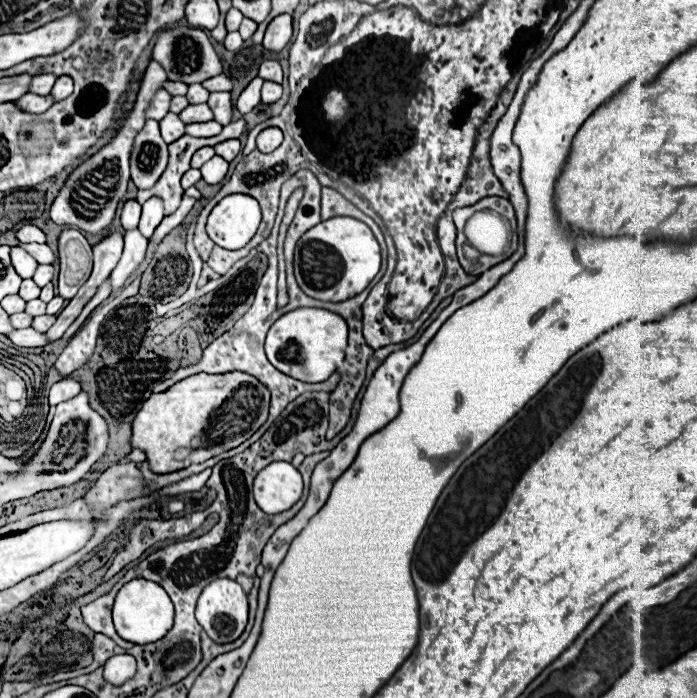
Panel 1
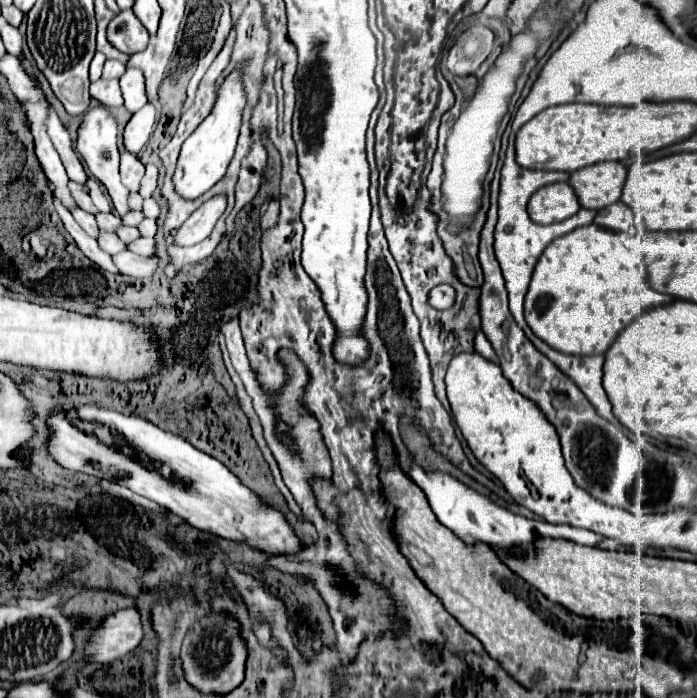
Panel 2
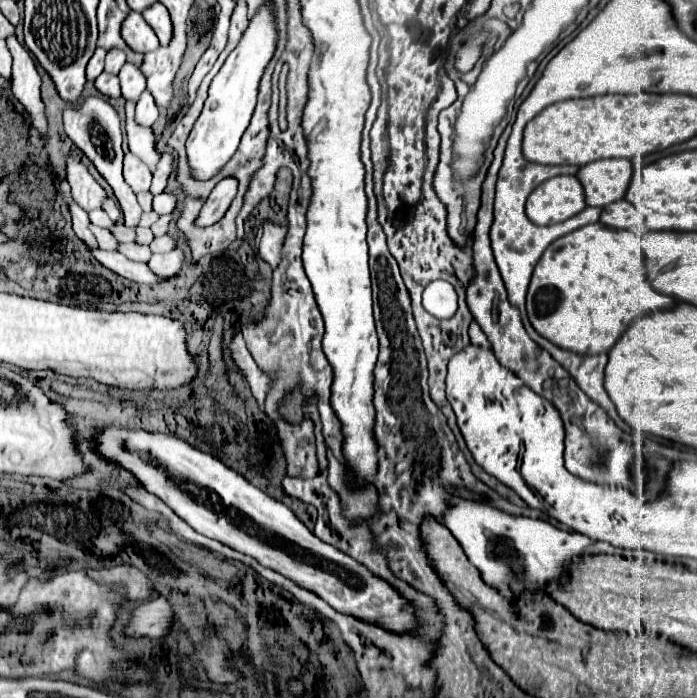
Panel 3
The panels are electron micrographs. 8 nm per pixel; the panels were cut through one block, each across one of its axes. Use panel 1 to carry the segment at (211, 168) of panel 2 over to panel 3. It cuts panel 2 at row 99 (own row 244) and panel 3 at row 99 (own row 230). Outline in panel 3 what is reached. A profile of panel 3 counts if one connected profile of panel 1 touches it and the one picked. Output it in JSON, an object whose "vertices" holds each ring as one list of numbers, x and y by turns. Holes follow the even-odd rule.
{"vertices":[[264,4,260,12,256,12,256,16,252,18,250,26,246,28,238,48,228,56,220,72,214,76,204,110,186,140,188,168,194,180,204,182,214,178,236,152,238,142,250,124,250,118,256,106,260,76,266,64,270,62,274,48,276,48,276,24,272,16,272,6]]}

